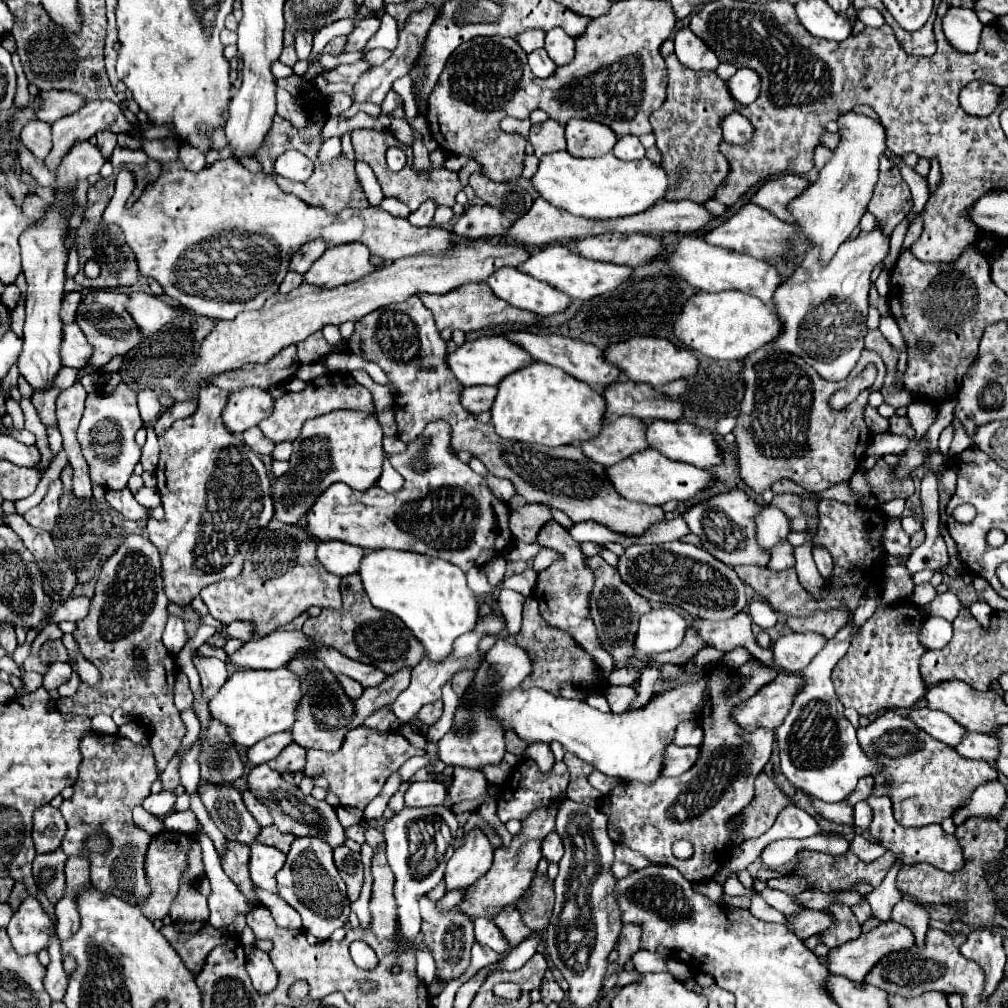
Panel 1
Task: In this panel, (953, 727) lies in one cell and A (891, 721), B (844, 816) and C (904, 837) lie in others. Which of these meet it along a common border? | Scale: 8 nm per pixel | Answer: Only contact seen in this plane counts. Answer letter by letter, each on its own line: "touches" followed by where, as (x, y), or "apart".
A: touches (928, 733)
B: apart
C: apart

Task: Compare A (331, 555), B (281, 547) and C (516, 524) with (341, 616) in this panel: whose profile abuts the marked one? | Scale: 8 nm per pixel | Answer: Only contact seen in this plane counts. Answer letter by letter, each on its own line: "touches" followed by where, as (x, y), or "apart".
A: touches (350, 574)
B: touches (341, 598)
C: apart

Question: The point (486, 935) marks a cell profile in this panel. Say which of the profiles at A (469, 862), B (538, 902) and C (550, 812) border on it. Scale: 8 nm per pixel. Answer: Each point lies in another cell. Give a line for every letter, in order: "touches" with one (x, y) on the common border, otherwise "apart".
A: apart
B: apart
C: touches (484, 916)

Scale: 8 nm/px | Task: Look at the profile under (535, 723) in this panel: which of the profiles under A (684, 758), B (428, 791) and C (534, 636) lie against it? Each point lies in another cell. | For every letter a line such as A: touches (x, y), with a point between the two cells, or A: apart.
A: touches (664, 758)
B: apart
C: touches (532, 686)

